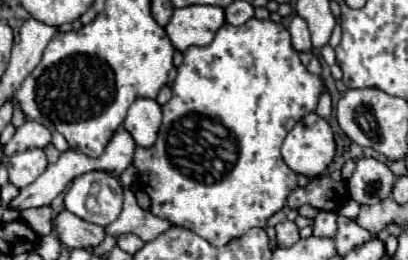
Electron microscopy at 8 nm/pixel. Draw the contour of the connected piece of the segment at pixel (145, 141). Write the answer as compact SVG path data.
M136 98L124 120L124 128L130 130L136 146L152 146L162 124L160 104L152 98Z

